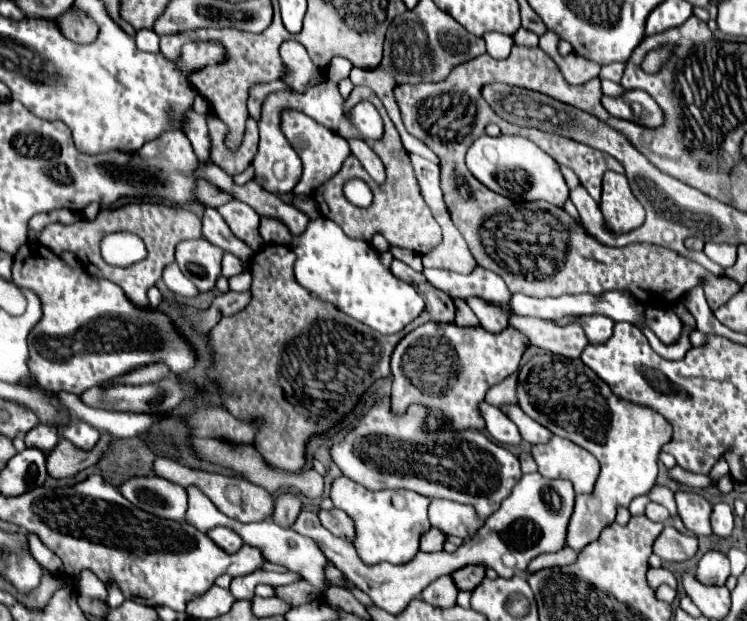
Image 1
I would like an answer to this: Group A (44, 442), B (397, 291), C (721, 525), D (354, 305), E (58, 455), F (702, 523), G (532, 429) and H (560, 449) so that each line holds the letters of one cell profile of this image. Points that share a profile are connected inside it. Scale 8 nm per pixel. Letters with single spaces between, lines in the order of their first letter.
A
B D
C
E
F
G
H

